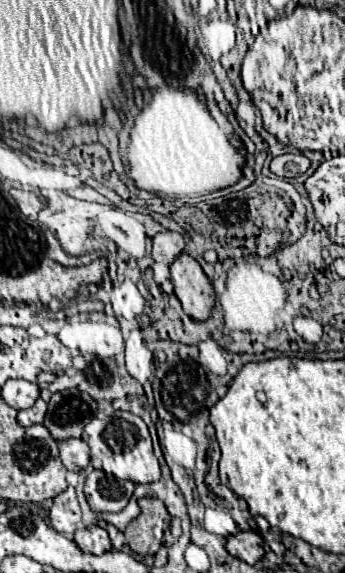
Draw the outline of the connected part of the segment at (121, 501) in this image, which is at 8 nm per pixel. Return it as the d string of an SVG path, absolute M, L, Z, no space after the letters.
M93 470L85 482L85 496L93 512L119 512L127 506L133 488L129 480L109 480L103 470Z

